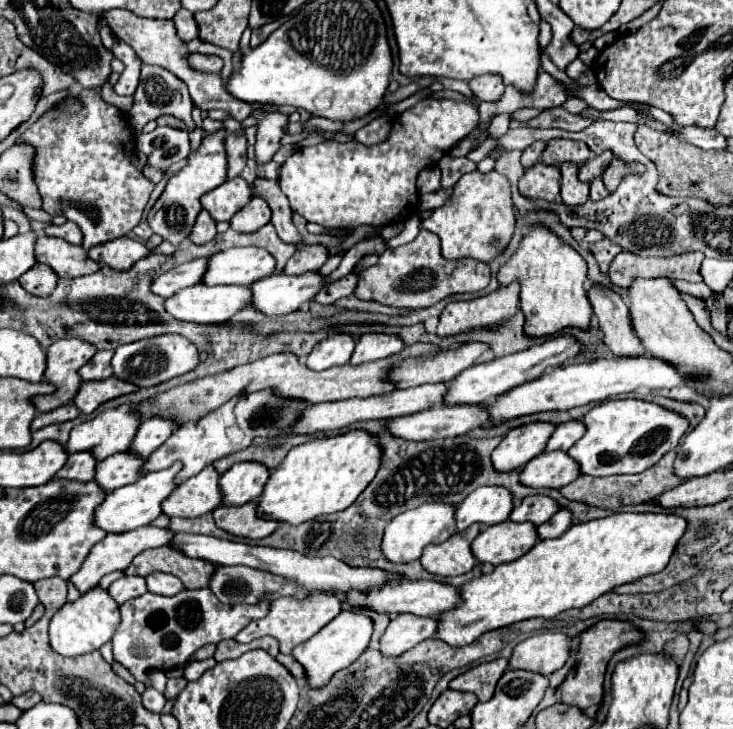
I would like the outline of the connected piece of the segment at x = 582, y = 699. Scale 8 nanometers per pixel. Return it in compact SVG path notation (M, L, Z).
M600 620L594 626L590 626L588 630L584 630L580 634L580 644L576 650L576 664L568 672L564 682L560 684L560 692L562 692L560 702L568 704L568 706L576 706L580 710L588 710L592 706L598 706L602 702L602 692L604 692L606 664L612 658L612 654L626 644L626 640L630 644L638 642L640 632L630 622L622 622L622 620Z

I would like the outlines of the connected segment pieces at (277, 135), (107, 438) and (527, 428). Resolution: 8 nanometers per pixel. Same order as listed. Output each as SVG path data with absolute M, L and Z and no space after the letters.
M254 110L250 114L256 118L256 162L266 164L272 160L272 156L280 148L280 138L284 136L286 126L290 124L286 114L280 112L266 112L266 110Z
M120 404L116 408L110 410L102 410L96 418L82 422L78 426L72 428L70 432L70 440L66 444L68 452L80 452L80 450L88 450L92 452L98 460L104 460L116 452L124 452L130 448L130 444L134 442L134 436L138 432L142 424L142 414L138 412L136 404Z
M530 422L512 428L500 442L500 446L492 452L494 468L500 468L500 472L508 472L524 466L534 456L544 452L554 430L556 424L552 422Z

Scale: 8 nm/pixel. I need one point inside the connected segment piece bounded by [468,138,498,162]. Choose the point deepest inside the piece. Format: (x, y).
(485, 148)

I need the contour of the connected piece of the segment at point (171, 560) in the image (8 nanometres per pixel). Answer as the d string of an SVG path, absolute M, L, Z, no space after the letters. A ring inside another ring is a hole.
M162 546L138 554L126 568L126 574L148 576L150 572L170 572L178 576L186 588L196 590L210 584L210 576L216 572L216 568L218 566L208 560L184 556L184 552L174 546Z

